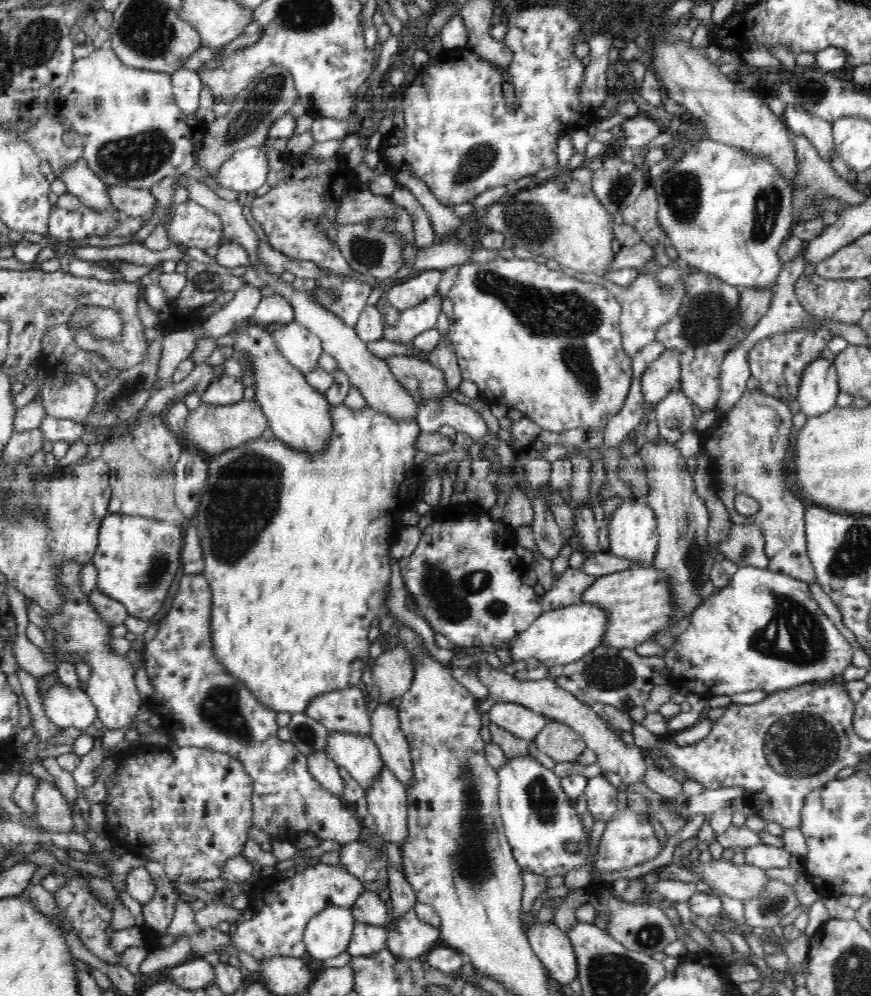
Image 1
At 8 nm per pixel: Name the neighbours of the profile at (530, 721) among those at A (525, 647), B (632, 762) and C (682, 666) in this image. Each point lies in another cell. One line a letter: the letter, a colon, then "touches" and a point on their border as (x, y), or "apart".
A: apart
B: touches (526, 706)
C: apart

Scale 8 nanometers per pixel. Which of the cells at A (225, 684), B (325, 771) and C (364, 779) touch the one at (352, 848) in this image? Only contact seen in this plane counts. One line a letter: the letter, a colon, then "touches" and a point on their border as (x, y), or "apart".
A: touches (351, 841)
B: apart
C: apart

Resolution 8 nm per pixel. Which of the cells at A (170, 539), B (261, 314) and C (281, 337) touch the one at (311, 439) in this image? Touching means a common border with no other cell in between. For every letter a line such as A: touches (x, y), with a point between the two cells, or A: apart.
A: apart
B: touches (256, 323)
C: touches (285, 357)

